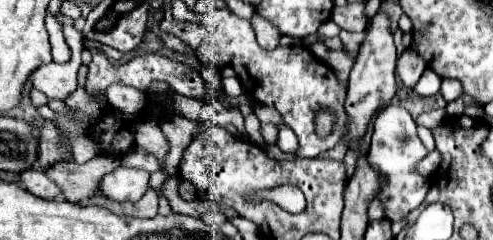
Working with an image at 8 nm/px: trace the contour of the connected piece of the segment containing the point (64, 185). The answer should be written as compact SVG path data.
M95 156L85 164L77 164L75 160L57 162L47 170L47 176L61 188L69 202L79 202L83 198L91 198L101 194L101 176L109 174L121 164L119 156Z

